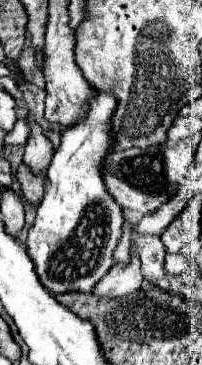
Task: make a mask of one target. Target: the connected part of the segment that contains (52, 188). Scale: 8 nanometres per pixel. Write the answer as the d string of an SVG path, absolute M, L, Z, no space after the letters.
M101 94L91 100L91 110L83 122L75 124L75 128L67 128L61 136L61 146L57 148L53 162L47 170L47 190L37 208L35 224L29 228L27 236L27 254L35 264L35 272L41 284L51 294L65 294L65 292L91 292L95 284L105 276L105 272L113 266L113 250L121 236L121 206L105 192L101 184L101 160L105 152L113 148L113 140L109 134L109 118L115 108L115 98L111 94Z

